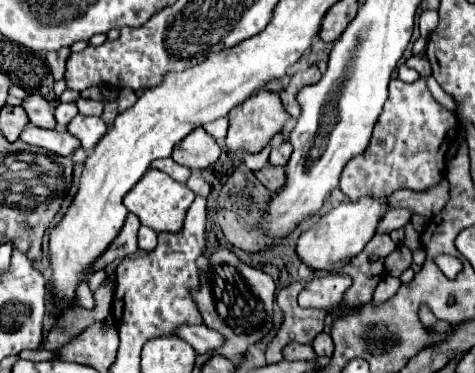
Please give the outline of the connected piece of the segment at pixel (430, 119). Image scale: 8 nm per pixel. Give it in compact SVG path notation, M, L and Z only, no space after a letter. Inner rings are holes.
M400 78L390 80L390 96L384 104L382 114L376 120L372 140L368 148L348 160L340 176L340 190L354 202L364 194L390 196L400 188L410 188L422 192L444 178L446 152L456 138L458 118L454 112L440 106L426 86L426 78L418 78L412 84ZM446 138L446 142L444 142Z

